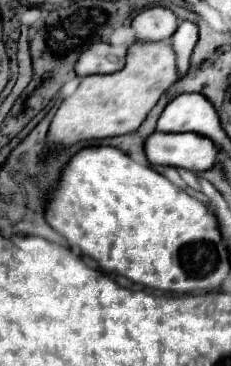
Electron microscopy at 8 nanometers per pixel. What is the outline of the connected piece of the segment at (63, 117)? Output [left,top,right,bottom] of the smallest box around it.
[47,42,177,148]

